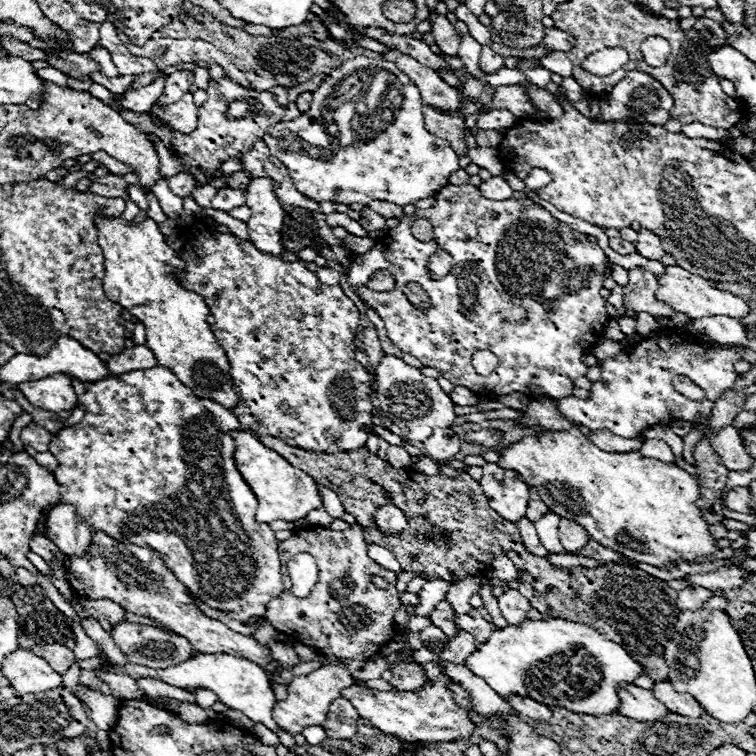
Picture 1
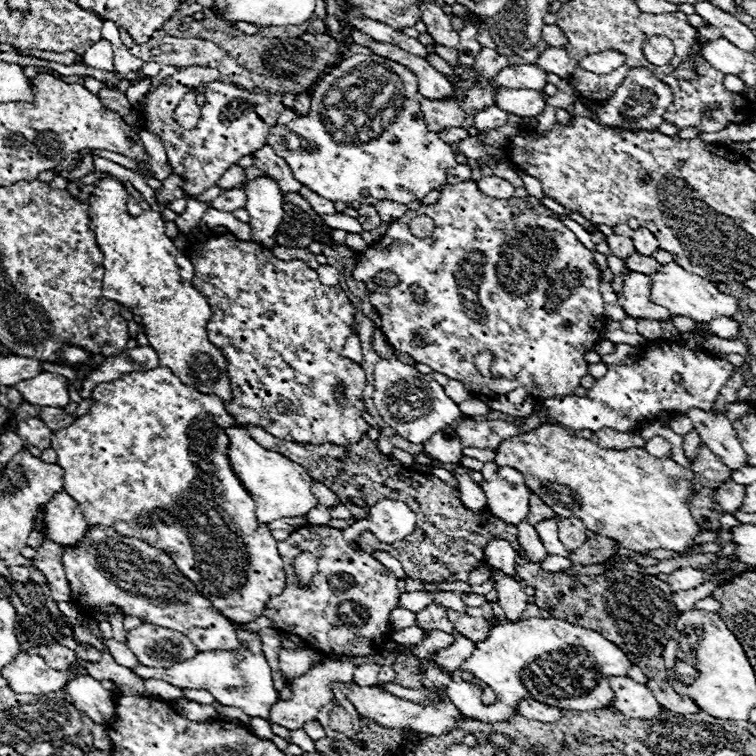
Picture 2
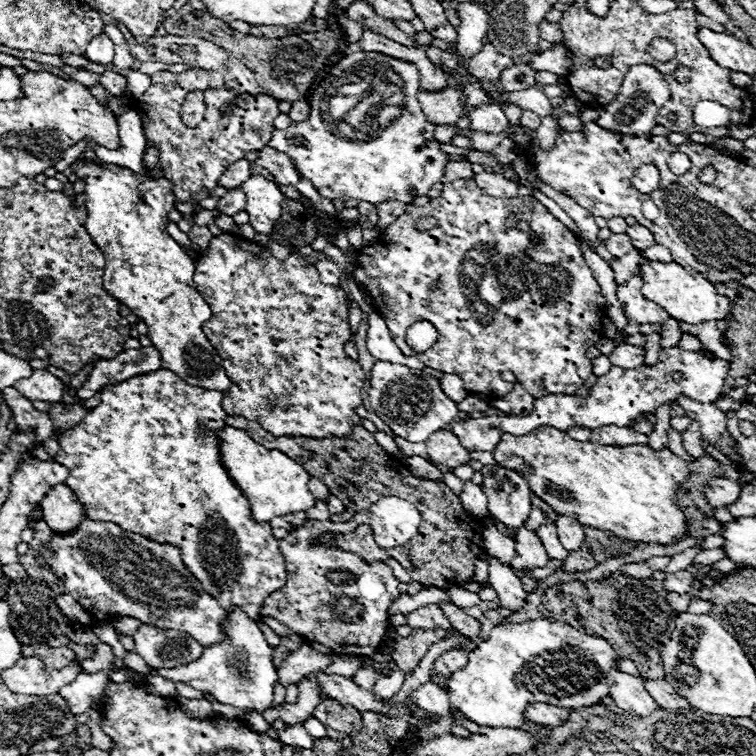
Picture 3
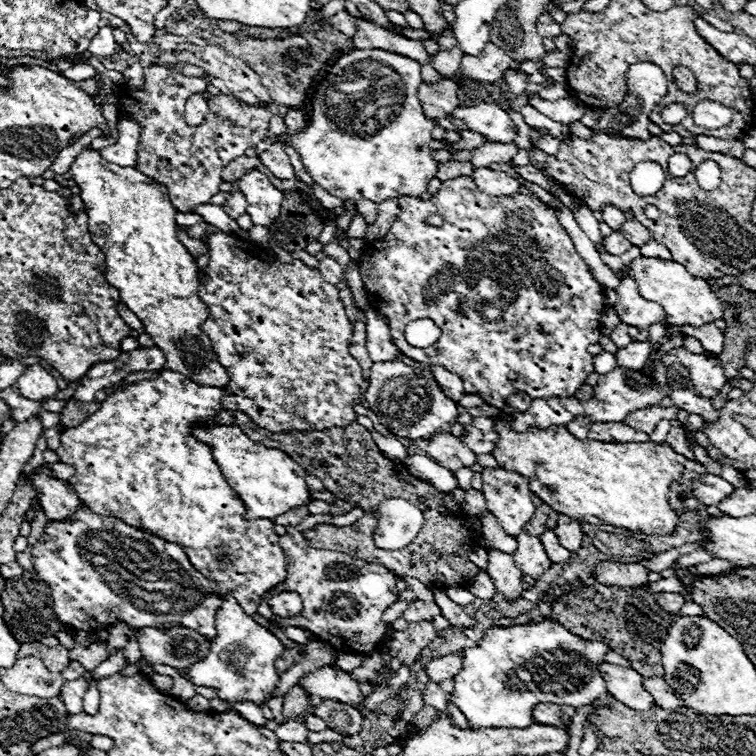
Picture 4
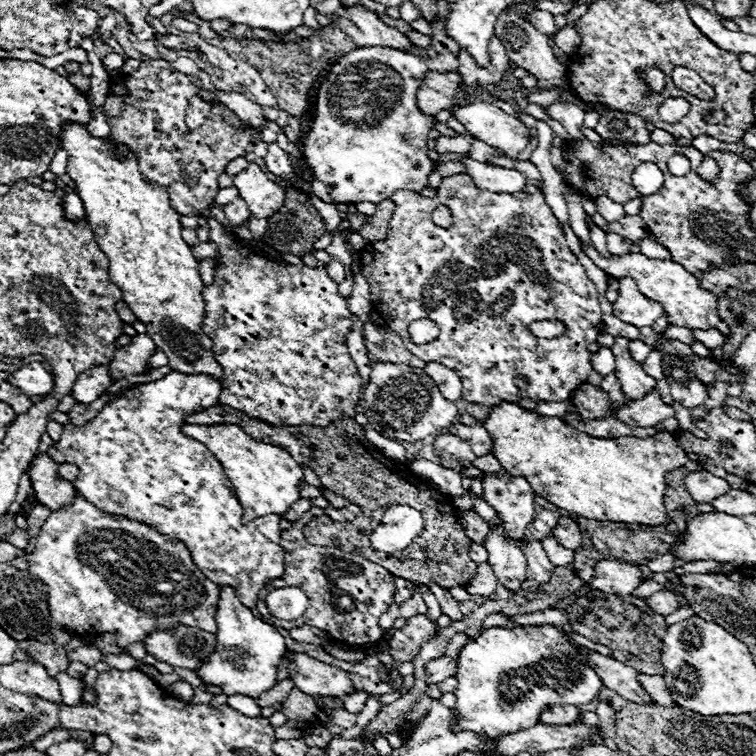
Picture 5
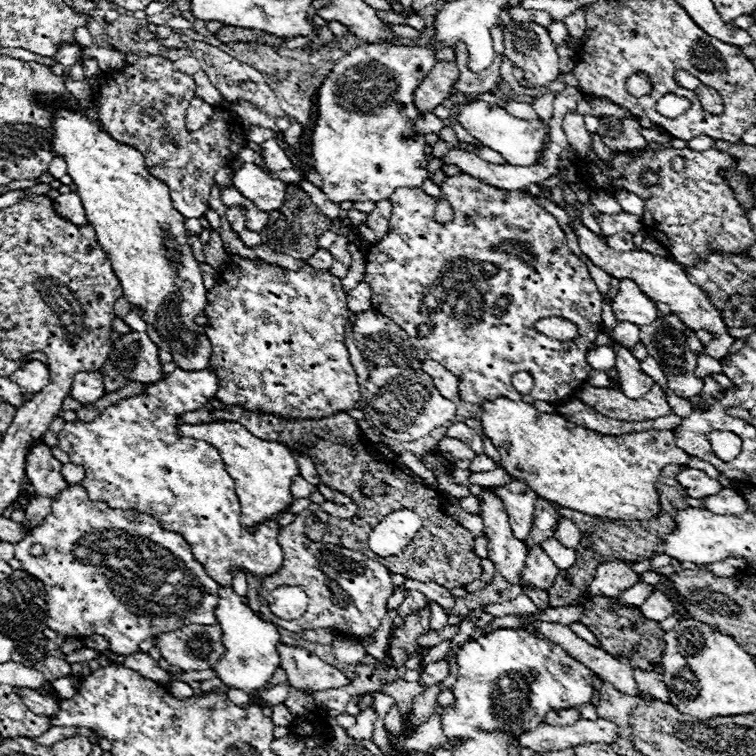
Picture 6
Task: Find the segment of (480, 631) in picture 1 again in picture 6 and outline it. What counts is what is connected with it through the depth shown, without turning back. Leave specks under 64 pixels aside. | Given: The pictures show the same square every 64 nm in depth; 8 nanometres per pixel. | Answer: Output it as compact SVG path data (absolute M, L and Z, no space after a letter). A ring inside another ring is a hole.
M406 580L400 588L418 590L418 592L422 592L426 598L438 602L446 612L452 612L452 610L454 610L454 604L456 604L456 602L454 602L454 596L450 594L450 590L442 588L440 584L434 584L434 582L424 584L424 582L416 582L416 580Z

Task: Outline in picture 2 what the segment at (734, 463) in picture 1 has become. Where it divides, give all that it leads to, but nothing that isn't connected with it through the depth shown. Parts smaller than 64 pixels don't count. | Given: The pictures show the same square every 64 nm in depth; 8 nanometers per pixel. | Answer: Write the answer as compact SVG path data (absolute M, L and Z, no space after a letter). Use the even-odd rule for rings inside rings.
M692 408L688 412L696 432L700 434L702 442L716 454L730 470L740 470L748 464L748 456L742 450L742 444L726 416L716 416L712 410L704 412Z

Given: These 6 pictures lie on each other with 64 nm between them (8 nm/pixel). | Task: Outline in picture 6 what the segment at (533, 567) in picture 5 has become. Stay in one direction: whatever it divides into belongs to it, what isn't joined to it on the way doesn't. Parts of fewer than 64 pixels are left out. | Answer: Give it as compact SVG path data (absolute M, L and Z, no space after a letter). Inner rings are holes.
M538 544L528 548L528 560L522 572L522 584L530 584L534 588L548 590L554 584L556 574L558 574L558 568L552 564L548 554Z

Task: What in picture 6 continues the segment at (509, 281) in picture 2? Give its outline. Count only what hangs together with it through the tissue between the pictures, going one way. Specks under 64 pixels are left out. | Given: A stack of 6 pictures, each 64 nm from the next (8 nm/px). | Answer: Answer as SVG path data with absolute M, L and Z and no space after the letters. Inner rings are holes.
M460 174L460 176L448 176L442 184L440 184L440 198L448 200L454 208L454 220L450 224L438 224L434 222L434 210L436 210L436 198L430 198L428 194L424 194L420 188L396 188L396 192L390 196L392 200L392 218L390 218L390 232L376 242L370 252L366 254L366 272L364 272L364 280L372 286L372 308L376 308L378 312L384 312L384 316L388 316L390 320L394 320L396 324L400 324L400 328L404 328L404 332L408 334L408 340L412 342L412 346L418 350L418 358L420 360L436 360L440 364L444 364L444 368L448 368L452 374L456 374L460 378L460 398L464 402L470 404L482 404L484 400L494 400L494 398L508 398L508 400L522 400L522 402L564 402L568 400L568 396L574 394L574 390L578 386L582 386L588 380L590 374L590 364L586 362L586 354L588 354L588 344L592 344L596 340L596 334L602 328L602 300L598 294L598 288L594 284L594 280L588 274L588 268L584 262L580 262L570 248L566 246L566 234L562 232L562 228L558 226L556 218L546 212L542 206L538 206L536 198L528 192L508 192L508 190L498 190L498 188L490 188L482 182L478 182L476 178L468 176L468 174ZM548 316L558 316L558 318L566 318L570 322L574 322L578 326L578 338L562 342L562 340L554 340L554 338L546 338L542 334L538 334L534 330L534 322L548 318ZM418 324L432 324L434 332L426 338L416 338L416 326ZM516 372L528 372L534 378L534 386L530 394L520 394L512 388L512 376Z

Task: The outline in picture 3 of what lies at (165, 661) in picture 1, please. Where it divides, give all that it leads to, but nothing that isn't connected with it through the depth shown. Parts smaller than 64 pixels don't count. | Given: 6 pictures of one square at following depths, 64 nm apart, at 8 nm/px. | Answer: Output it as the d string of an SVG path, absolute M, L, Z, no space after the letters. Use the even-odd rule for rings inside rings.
M142 624L132 636L134 650L150 668L174 668L200 658L204 648L186 632Z

